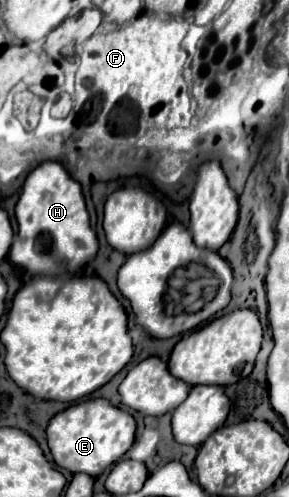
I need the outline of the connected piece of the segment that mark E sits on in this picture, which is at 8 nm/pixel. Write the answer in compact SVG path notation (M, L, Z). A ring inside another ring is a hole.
M85 400L59 412L47 428L47 444L53 462L73 474L83 472L93 478L103 474L115 462L119 462L131 448L135 438L135 420L121 408L111 406L107 400Z

